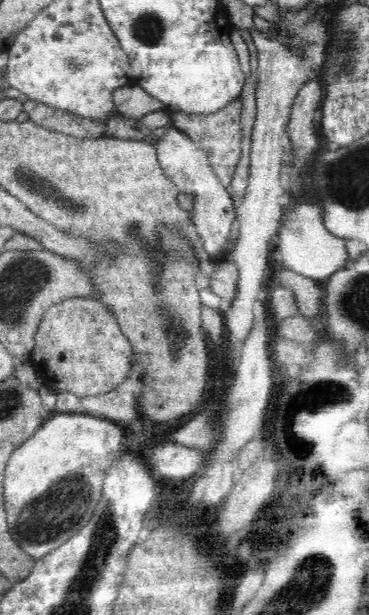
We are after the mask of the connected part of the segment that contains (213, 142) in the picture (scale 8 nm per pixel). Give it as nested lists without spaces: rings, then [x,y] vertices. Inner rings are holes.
[[[239,96],[213,114],[187,114],[181,111],[169,114],[174,126],[207,153],[217,179],[225,188],[229,188],[236,174],[235,169],[239,164],[239,158],[241,158],[241,112],[243,112],[243,105]]]

